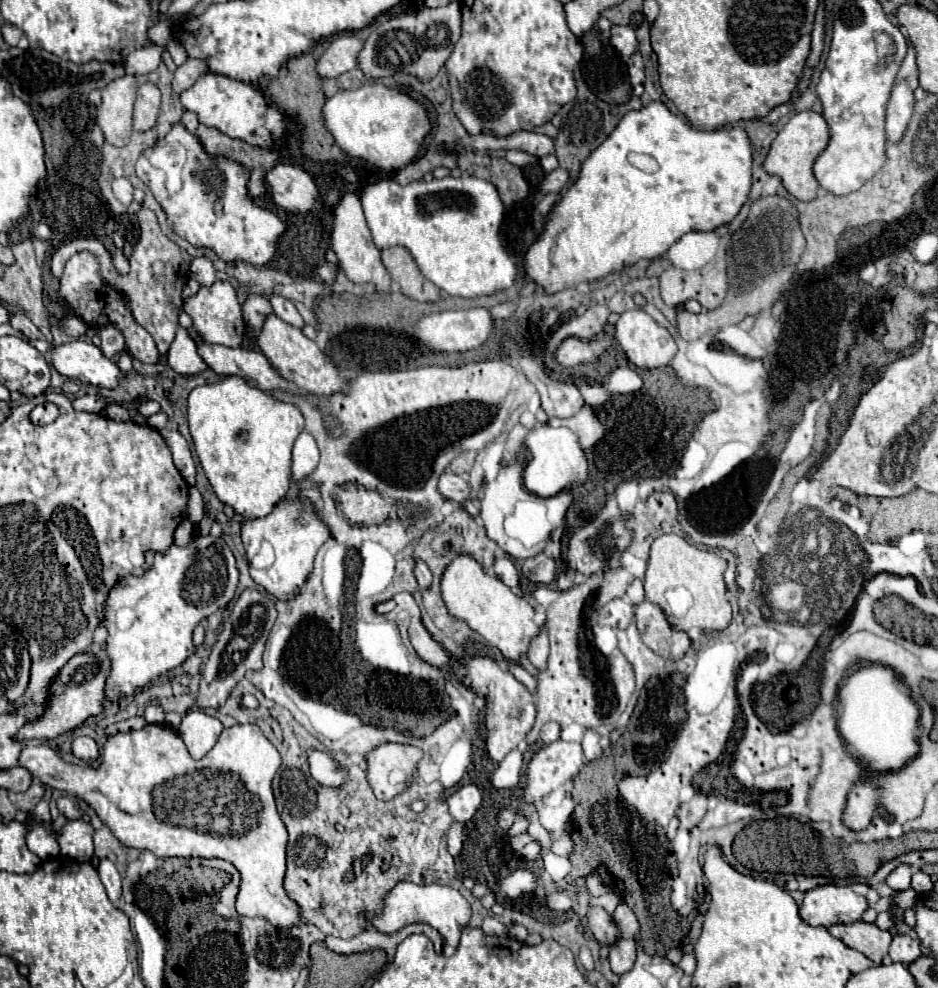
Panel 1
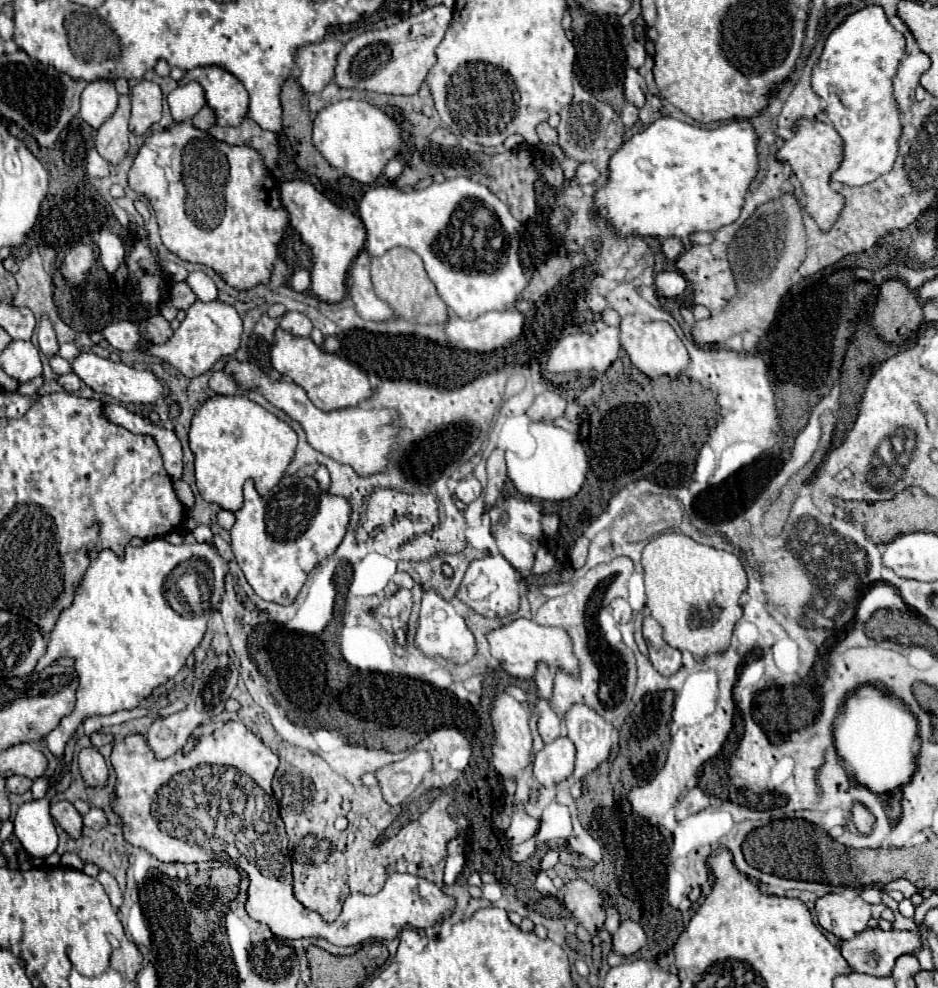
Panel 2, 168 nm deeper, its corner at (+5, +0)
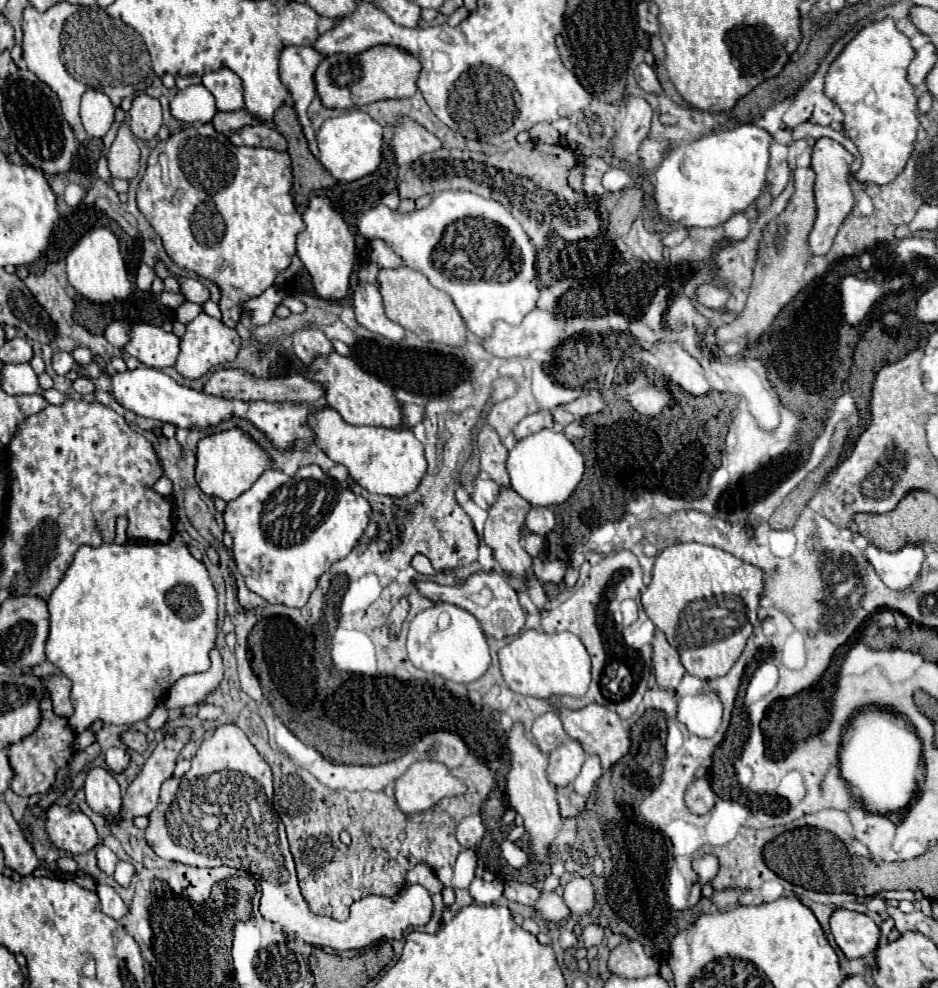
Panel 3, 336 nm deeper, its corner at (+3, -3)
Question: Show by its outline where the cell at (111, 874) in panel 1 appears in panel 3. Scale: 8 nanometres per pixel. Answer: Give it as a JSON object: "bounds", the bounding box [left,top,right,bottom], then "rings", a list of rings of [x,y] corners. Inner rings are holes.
{"bounds":[97,884,127,920],"rings":[[[97,884],[97,896],[101,898],[101,908],[107,916],[121,920],[127,914],[127,906],[121,900],[121,896],[107,884]]]}

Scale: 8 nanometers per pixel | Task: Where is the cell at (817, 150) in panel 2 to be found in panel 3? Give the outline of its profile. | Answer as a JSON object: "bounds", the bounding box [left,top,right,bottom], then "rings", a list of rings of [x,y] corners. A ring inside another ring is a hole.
{"bounds":[809,138,855,254],"rings":[[[819,138],[813,144],[811,168],[815,172],[815,200],[817,200],[817,218],[815,218],[815,226],[809,234],[809,248],[813,254],[827,254],[829,252],[843,220],[847,218],[847,214],[855,206],[853,194],[851,194],[851,188],[847,182],[851,164],[853,164],[853,156],[839,142],[835,142],[831,138]]]}

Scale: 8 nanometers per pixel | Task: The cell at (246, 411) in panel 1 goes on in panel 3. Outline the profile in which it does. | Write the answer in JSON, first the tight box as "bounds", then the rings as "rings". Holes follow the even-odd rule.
{"bounds":[195,426,273,502],"rings":[[[233,426],[229,430],[221,430],[209,436],[203,436],[197,444],[197,466],[195,480],[199,488],[211,496],[221,498],[225,502],[241,496],[251,484],[273,464],[273,458],[265,448],[261,448],[251,434],[247,434],[241,426]]]}

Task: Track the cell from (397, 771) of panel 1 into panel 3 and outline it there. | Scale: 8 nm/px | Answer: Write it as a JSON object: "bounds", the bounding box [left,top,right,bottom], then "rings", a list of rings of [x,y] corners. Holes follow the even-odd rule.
{"bounds":[395,760,463,814],"rings":[[[437,760],[415,762],[395,780],[395,800],[401,812],[413,814],[435,806],[445,796],[461,794],[463,784]]]}

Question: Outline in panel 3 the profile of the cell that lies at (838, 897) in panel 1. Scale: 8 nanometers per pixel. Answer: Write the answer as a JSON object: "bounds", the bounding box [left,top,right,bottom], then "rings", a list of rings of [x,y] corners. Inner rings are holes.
{"bounds":[831,908,879,958],"rings":[[[835,908],[831,914],[831,934],[847,958],[861,958],[877,948],[879,926],[871,916],[847,908]]]}

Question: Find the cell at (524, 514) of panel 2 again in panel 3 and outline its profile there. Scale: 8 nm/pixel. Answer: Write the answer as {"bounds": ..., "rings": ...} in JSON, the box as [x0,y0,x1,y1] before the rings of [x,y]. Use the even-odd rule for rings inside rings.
{"bounds":[525,574,547,610],"rings":[[[529,574],[525,580],[527,580],[527,594],[529,594],[529,598],[533,600],[533,604],[535,604],[539,610],[543,610],[543,604],[547,602],[547,596],[545,596],[545,592],[543,592],[541,582],[539,582],[533,574]]]}

